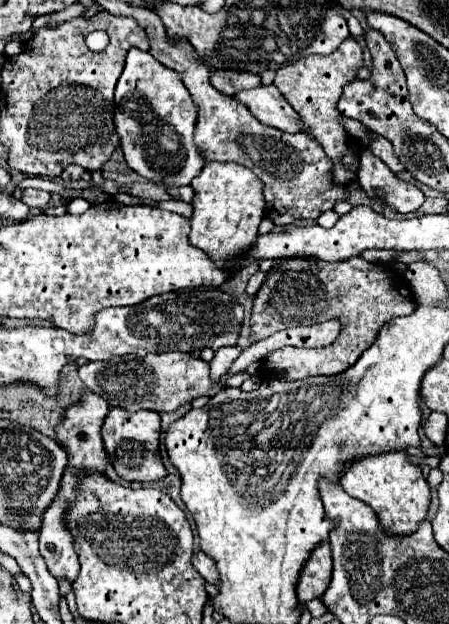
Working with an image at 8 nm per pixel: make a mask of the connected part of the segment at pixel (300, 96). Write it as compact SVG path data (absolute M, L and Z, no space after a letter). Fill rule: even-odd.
M347 37L337 51L333 51L327 57L309 55L305 59L299 59L287 67L281 67L275 75L273 85L283 93L283 97L289 101L289 105L301 115L303 133L319 141L327 157L333 161L333 183L335 185L349 185L355 179L355 173L341 163L341 159L351 149L351 137L347 129L343 127L341 119L343 115L337 109L337 101L341 99L343 87L357 79L357 71L363 67L363 49L353 39Z

